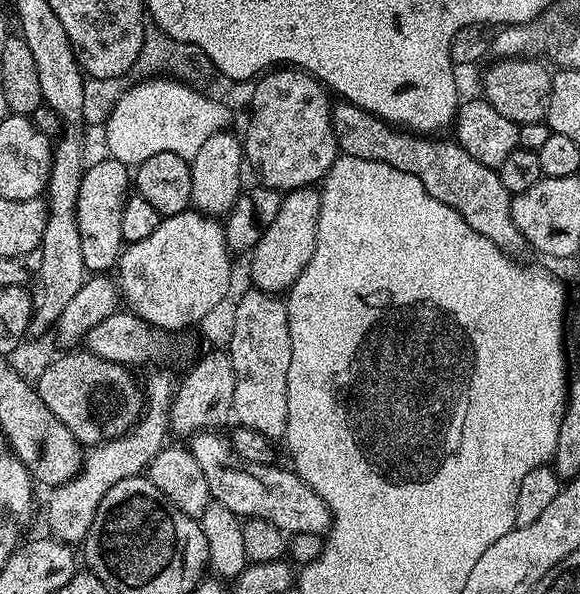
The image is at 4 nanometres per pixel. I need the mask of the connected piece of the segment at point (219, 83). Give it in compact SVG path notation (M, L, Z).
M150 23L146 25L146 34L140 47L140 55L136 59L132 70L133 76L138 79L149 79L155 75L165 75L173 80L182 81L185 85L191 85L196 91L208 95L216 103L226 105L231 111L245 110L250 104L250 97L254 94L255 82L237 81L228 79L204 51L200 51L198 45L184 43L180 39L172 39L159 25Z

